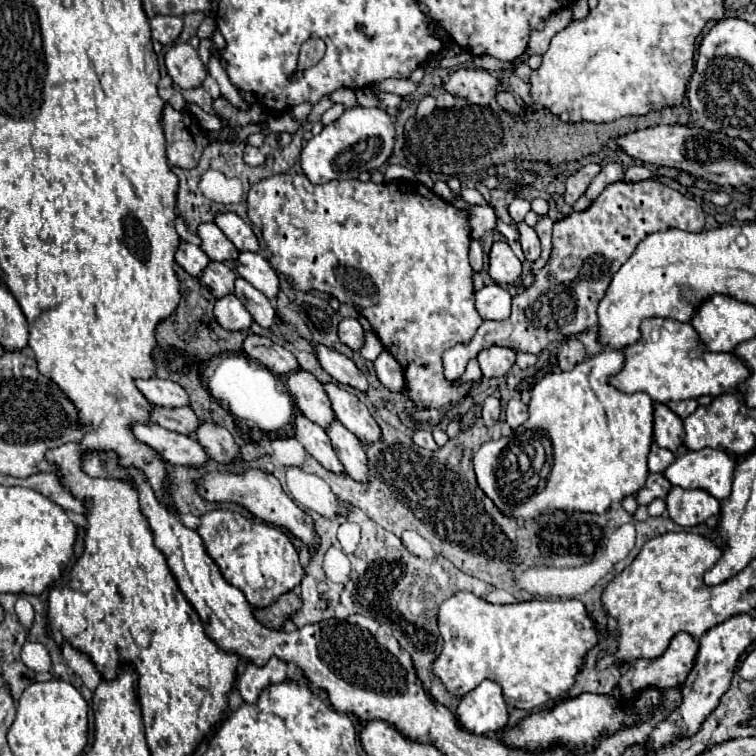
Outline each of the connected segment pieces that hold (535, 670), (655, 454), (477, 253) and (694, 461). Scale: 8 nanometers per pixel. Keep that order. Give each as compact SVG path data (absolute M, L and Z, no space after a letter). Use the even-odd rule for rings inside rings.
M454 593L452 597L448 597L440 609L438 609L438 629L440 629L440 635L442 635L442 651L440 655L432 661L432 673L436 677L440 677L442 685L448 689L448 693L452 693L454 697L464 697L466 693L470 693L474 687L480 685L480 681L484 679L490 679L490 681L496 681L500 687L502 687L502 697L506 701L508 707L516 707L516 709L524 709L524 711L534 711L536 707L542 707L546 705L548 701L556 701L556 699L566 699L568 697L568 691L570 687L574 685L574 675L576 671L580 669L582 665L582 655L596 645L598 641L598 627L594 625L594 621L588 617L586 613L586 607L576 601L576 599L532 599L532 601L524 601L524 603L514 603L514 605L492 605L492 603L486 603L484 599L472 595L472 593Z
M656 443L652 445L650 455L648 455L648 469L650 469L650 473L662 473L672 461L674 461L672 451L662 449L662 447L658 447Z
M472 239L472 247L470 247L470 265L472 269L478 273L482 271L482 247L478 239Z
M706 447L676 457L676 461L664 471L664 477L668 477L674 487L704 489L720 501L730 495L734 465L736 459L726 451Z

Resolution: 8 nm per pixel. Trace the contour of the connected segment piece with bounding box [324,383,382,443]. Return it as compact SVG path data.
M334 383L324 385L324 389L332 401L332 409L336 413L336 419L348 431L352 431L360 441L366 441L366 443L382 441L380 425L376 423L376 419L368 411L368 407L354 393L348 393Z

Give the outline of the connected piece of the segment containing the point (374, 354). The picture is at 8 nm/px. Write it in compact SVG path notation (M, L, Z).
M365 332L365 344L362 348L361 355L366 360L373 362L383 350L384 347L378 337L371 332Z

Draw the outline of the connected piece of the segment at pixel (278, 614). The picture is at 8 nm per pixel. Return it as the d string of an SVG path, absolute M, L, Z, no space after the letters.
M288 591L284 595L280 595L272 605L268 607L260 607L254 609L254 617L268 629L278 629L288 617L290 613L294 613L296 609L300 609L300 597L294 591Z

